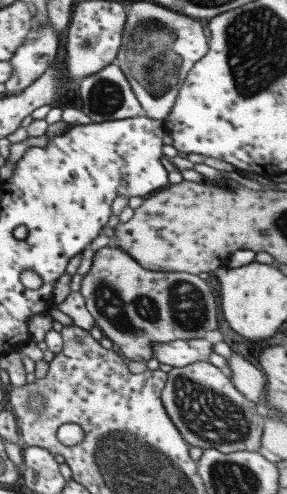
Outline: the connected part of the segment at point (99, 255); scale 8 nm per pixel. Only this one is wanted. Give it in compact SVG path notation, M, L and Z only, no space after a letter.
M115 244L103 245L91 258L91 266L82 276L79 294L85 301L85 308L97 326L112 344L119 348L119 353L135 361L146 362L152 358L152 346L177 339L203 339L205 332L217 328L215 300L211 286L194 274L186 272L155 272L143 268L127 252Z

